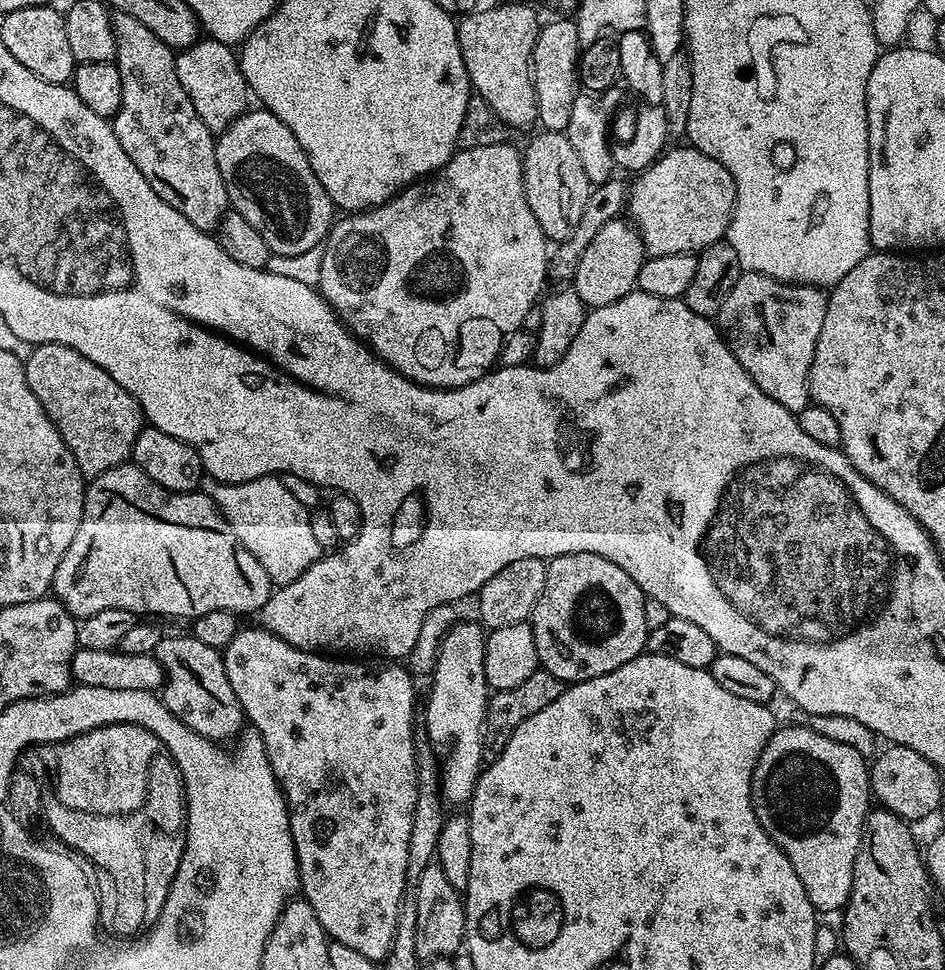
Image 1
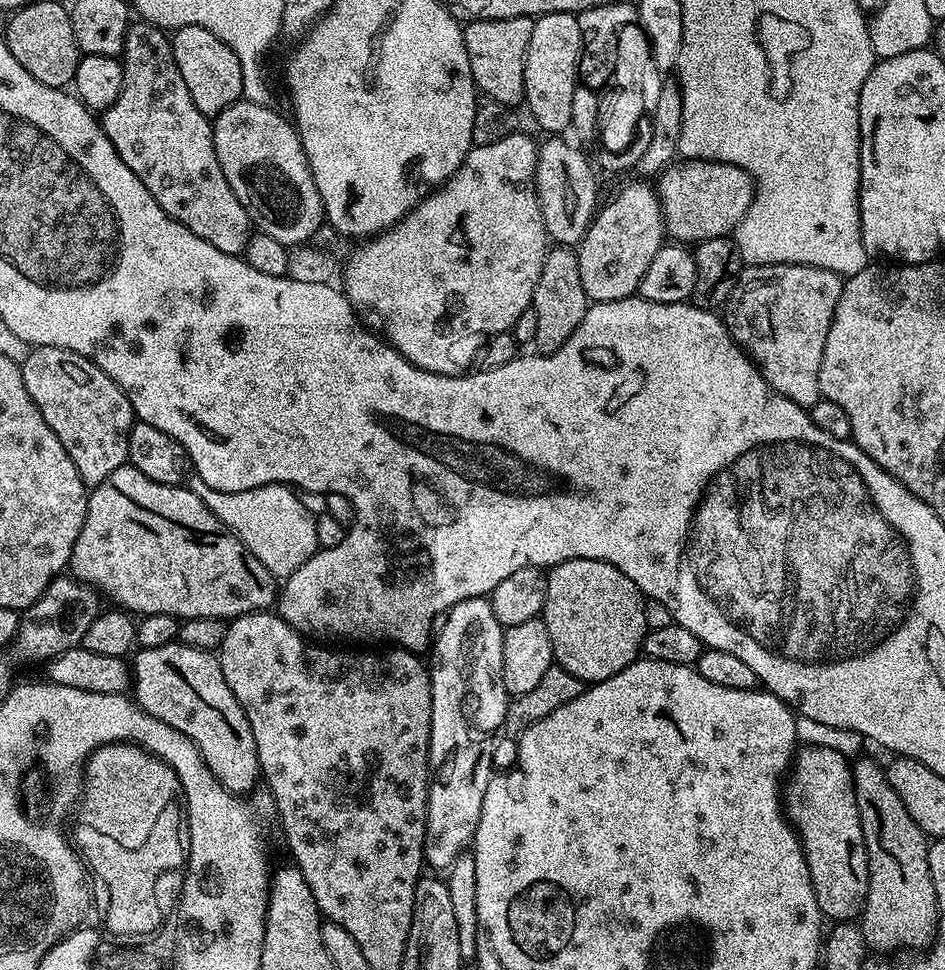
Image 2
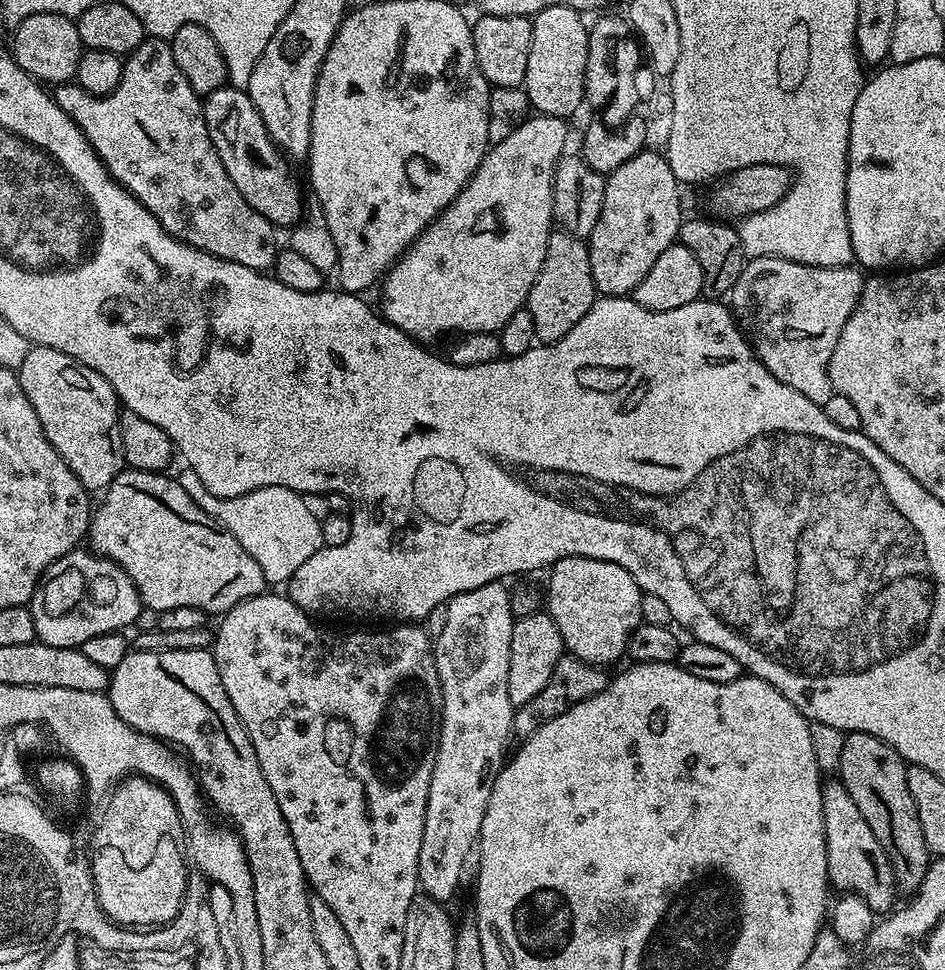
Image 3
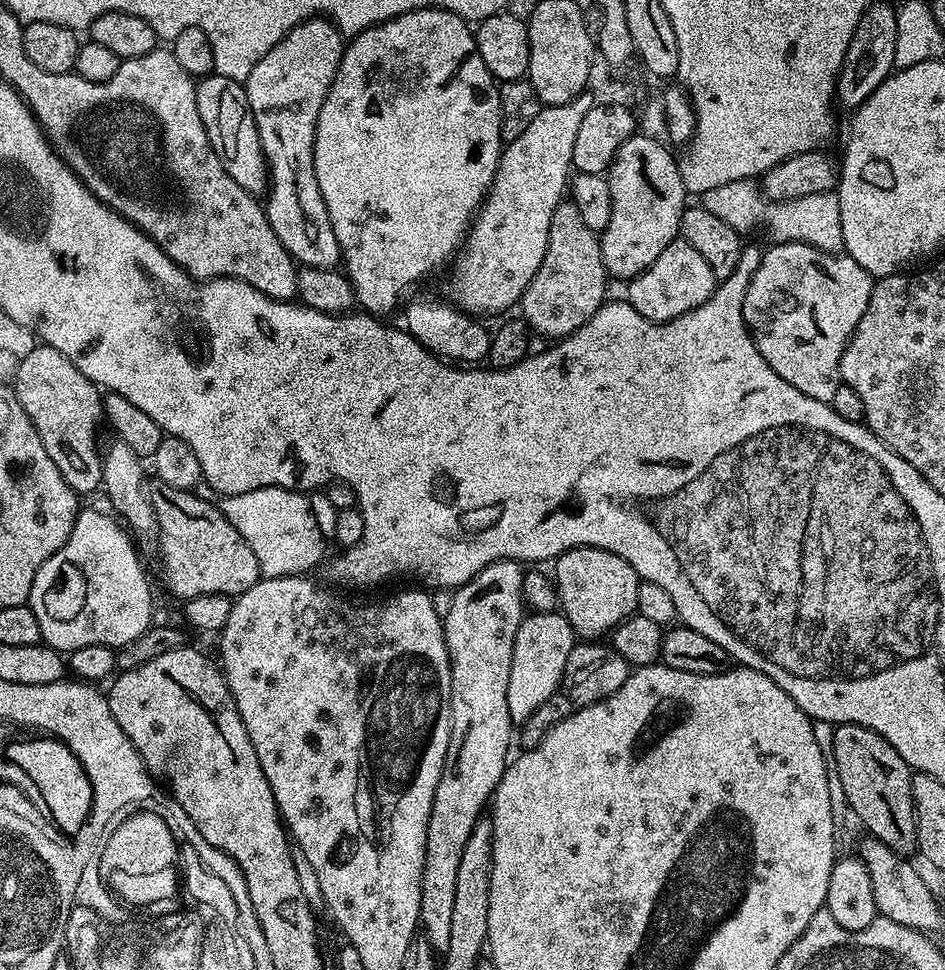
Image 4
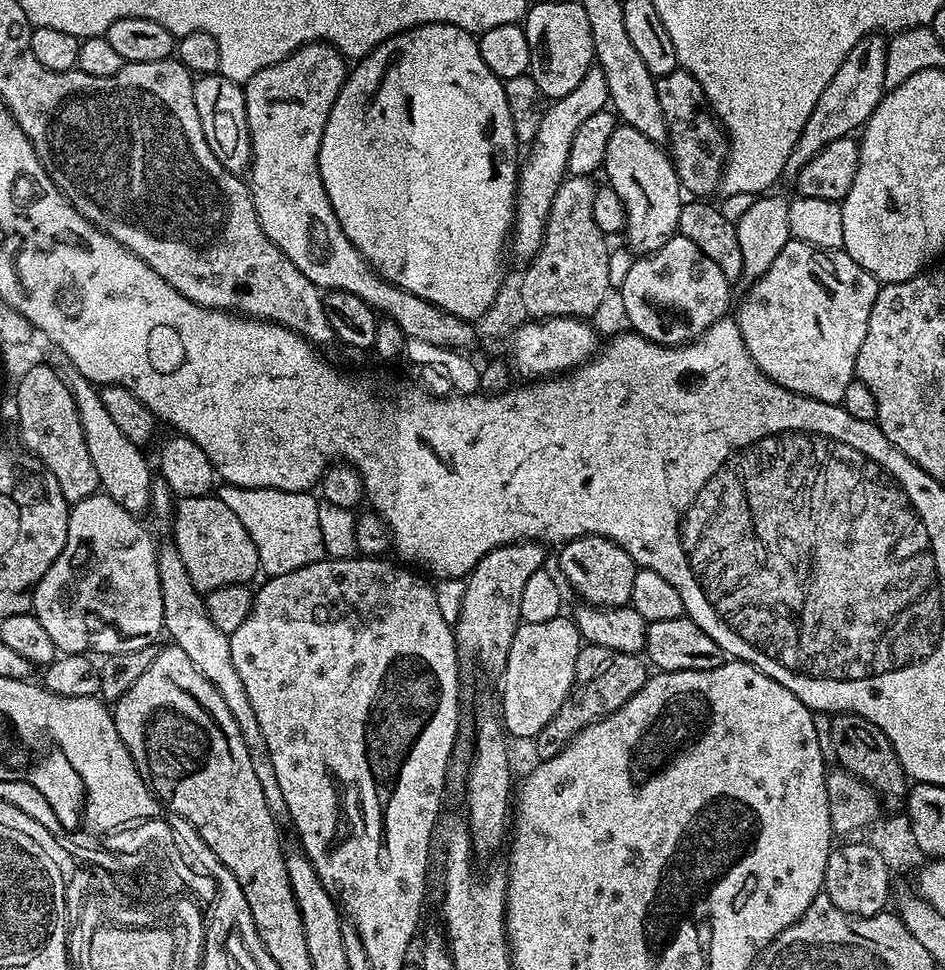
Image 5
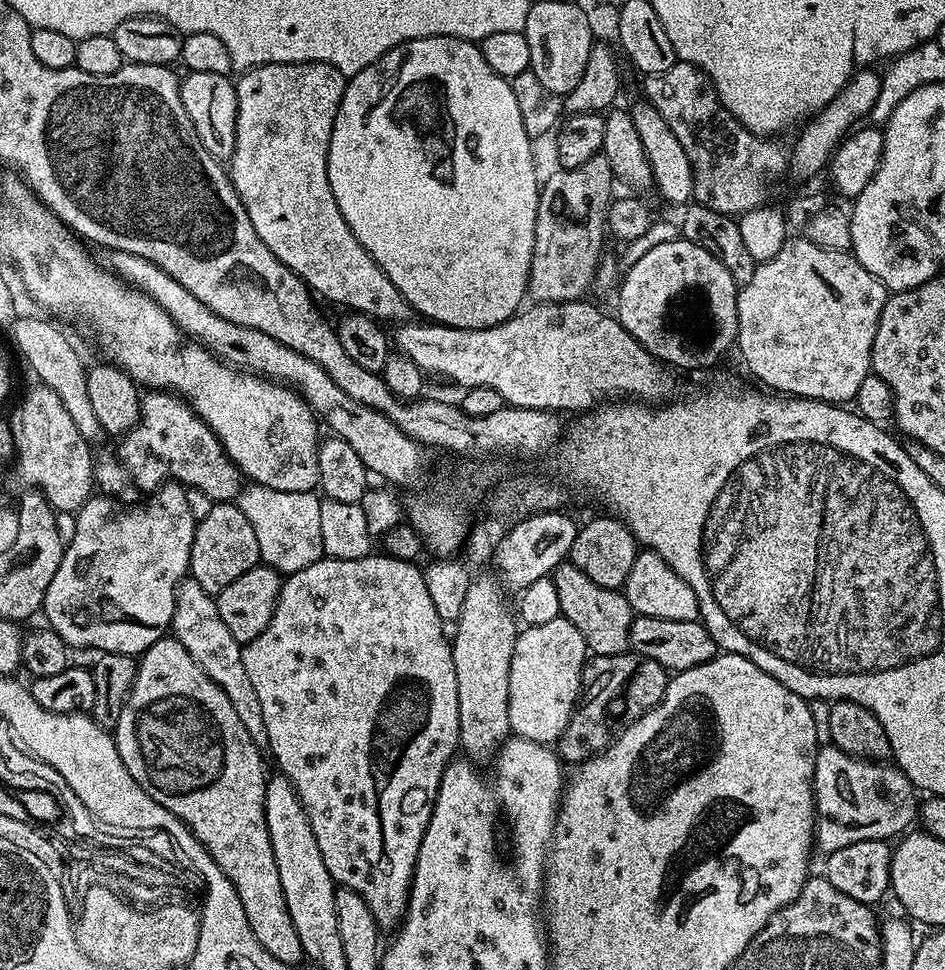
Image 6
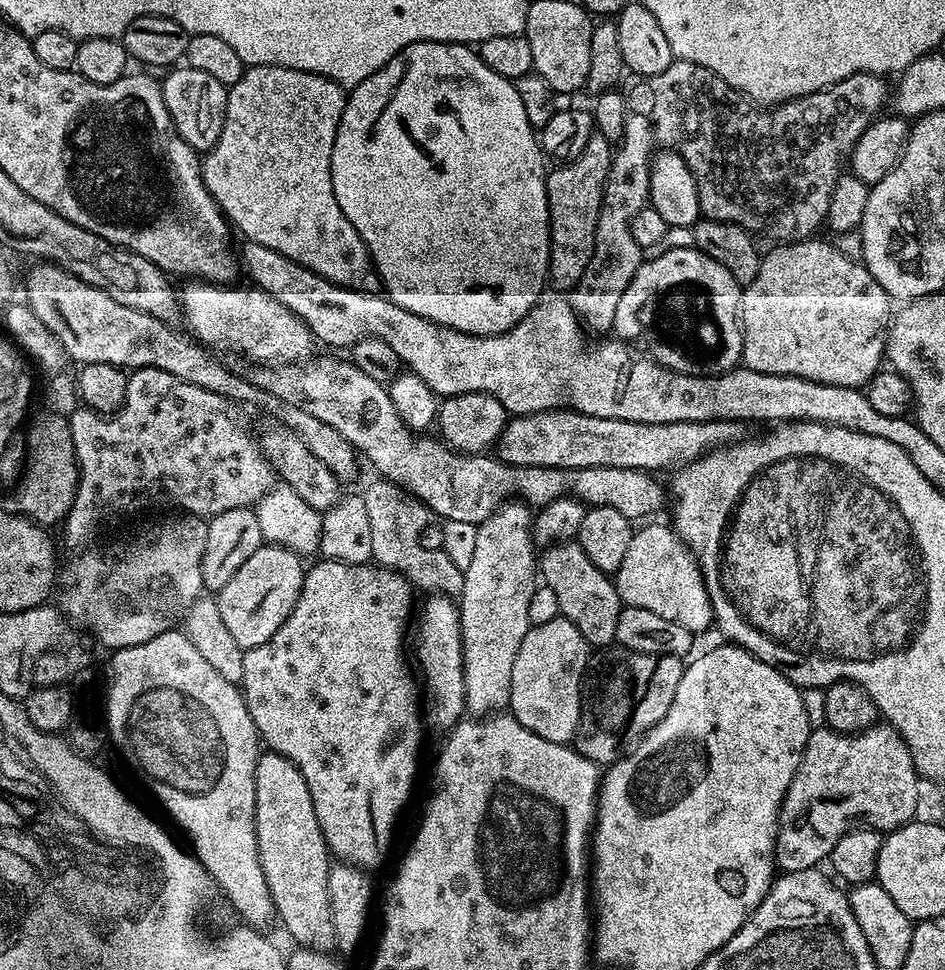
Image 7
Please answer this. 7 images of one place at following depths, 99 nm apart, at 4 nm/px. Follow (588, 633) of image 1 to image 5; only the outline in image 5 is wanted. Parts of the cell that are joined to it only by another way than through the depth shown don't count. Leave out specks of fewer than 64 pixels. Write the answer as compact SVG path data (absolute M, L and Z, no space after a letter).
M579 536L576 540L567 541L559 552L560 568L564 571L565 576L563 579L566 584L566 579L568 579L569 586L580 595L579 599L583 603L594 604L597 608L623 608L629 603L630 590L634 590L634 578L638 569L630 558L630 554L626 554L626 550L622 550L622 546L618 546L610 538L602 536Z

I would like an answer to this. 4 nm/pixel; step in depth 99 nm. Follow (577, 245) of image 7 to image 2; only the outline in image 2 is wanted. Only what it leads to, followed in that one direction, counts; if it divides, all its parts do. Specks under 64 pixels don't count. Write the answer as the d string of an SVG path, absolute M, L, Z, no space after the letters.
M552 246L538 277L538 286L534 286L534 298L531 308L538 314L538 332L534 341L537 353L547 354L558 350L578 330L578 322L587 314L590 301L586 290L582 288L582 274L578 274L578 258L568 246Z

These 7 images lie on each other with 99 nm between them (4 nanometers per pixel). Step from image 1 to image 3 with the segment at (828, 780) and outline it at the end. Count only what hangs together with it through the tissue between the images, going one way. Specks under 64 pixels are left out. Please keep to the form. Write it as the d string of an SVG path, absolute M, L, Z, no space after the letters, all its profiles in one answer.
M832 778L832 781L829 783L827 781L823 787L822 810L826 830L829 885L833 889L841 888L839 890L841 893L862 898L877 914L891 913L897 903L895 902L898 895L896 879L878 838L874 838L874 830L866 826L866 818L858 814L858 806L854 806L854 798L850 798L850 794L839 779Z

